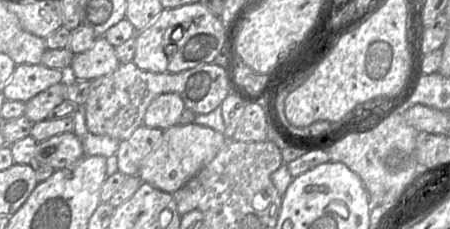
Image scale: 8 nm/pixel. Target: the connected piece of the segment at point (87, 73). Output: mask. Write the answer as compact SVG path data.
M97 37L91 49L74 54L67 79L92 81L113 73L120 62L113 47L104 37Z

